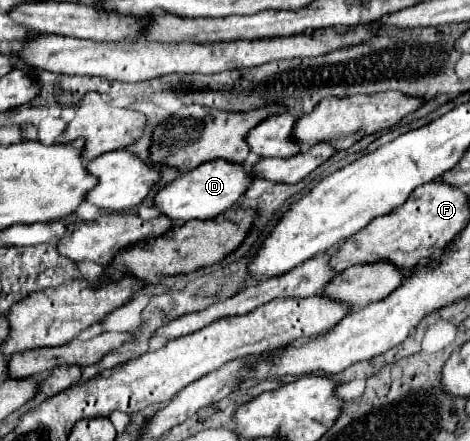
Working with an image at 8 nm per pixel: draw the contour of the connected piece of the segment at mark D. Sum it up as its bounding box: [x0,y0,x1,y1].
[155,160,255,222]

